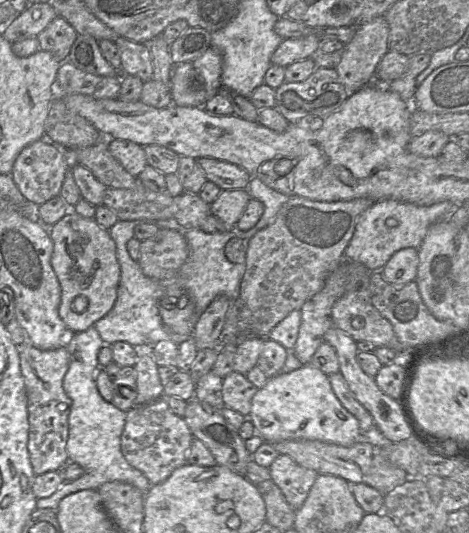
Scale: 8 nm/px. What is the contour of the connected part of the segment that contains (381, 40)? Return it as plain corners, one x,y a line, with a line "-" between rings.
384,16
355,25
351,42
342,49
336,70
340,82
349,93
369,85
384,55
389,51
389,26

